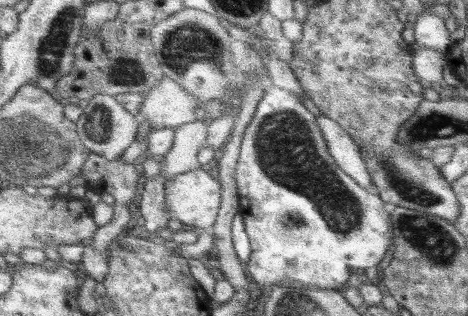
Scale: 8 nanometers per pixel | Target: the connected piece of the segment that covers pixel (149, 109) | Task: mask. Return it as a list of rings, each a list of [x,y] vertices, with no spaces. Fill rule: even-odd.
[[[166,76],[142,96],[144,101],[138,118],[147,121],[152,130],[175,129],[194,122],[200,114],[196,97],[183,91],[179,84]]]

